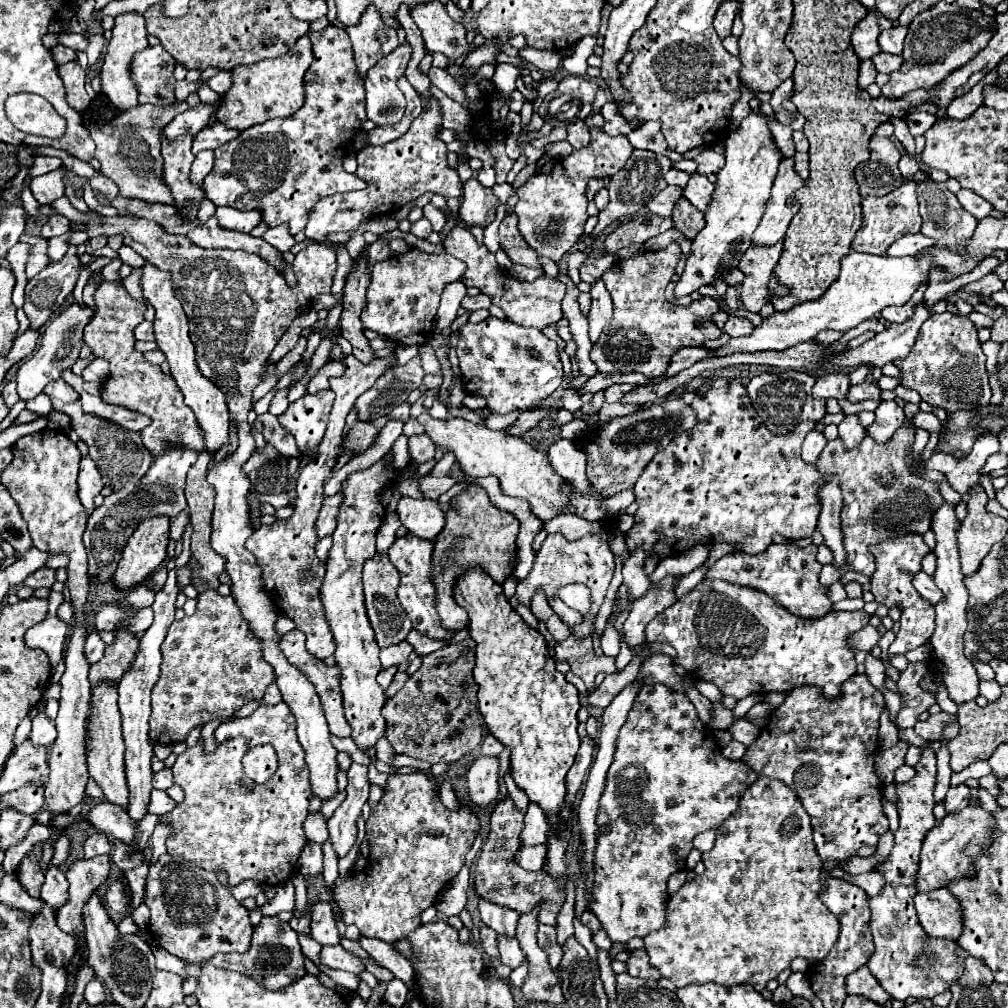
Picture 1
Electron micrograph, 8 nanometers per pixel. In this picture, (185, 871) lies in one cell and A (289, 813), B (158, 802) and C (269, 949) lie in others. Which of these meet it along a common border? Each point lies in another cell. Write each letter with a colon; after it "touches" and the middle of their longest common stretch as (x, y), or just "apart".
A: touches (190, 860)
B: apart
C: touches (249, 939)

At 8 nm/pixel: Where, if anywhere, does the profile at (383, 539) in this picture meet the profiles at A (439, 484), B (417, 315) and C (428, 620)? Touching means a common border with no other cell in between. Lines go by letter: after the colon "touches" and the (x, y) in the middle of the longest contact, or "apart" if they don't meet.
A: apart
B: apart
C: touches (391, 545)

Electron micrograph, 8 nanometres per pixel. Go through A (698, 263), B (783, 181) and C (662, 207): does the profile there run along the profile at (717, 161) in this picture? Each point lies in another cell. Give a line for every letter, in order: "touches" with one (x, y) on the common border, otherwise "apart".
A: touches (721, 169)
B: apart
C: apart

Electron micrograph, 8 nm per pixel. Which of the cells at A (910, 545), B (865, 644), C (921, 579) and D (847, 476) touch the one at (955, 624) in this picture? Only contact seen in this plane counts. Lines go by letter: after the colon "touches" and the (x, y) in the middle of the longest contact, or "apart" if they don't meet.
A: touches (934, 624)
B: apart
C: touches (939, 590)
D: touches (932, 514)

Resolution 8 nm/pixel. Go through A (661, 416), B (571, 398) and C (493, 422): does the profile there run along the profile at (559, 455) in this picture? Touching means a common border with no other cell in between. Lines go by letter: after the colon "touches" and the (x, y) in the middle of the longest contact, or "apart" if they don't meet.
A: touches (585, 466)
B: apart
C: apart

